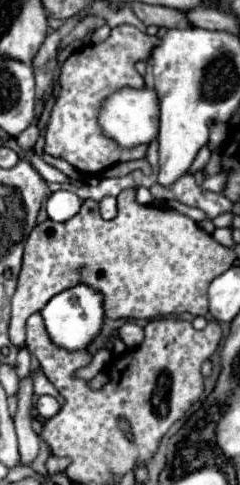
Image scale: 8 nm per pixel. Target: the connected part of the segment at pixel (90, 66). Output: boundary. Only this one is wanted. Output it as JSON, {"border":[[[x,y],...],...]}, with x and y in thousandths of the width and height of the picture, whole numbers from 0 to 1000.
{"border":[[[496,52],[463,60],[463,72],[413,93],[354,93],[346,101],[296,109],[246,146],[238,163],[238,204],[204,229],[196,274],[188,274],[188,315],[271,328],[329,357],[413,361],[438,348],[471,344],[496,332],[588,328],[613,315],[621,299],[571,299],[546,307],[513,307],[479,299],[463,282],[446,282],[413,266],[413,216],[479,192],[479,184],[554,179],[596,184],[596,159],[563,146],[571,126],[621,126],[629,105],[663,93],[654,72],[613,72],[554,52]]]}

